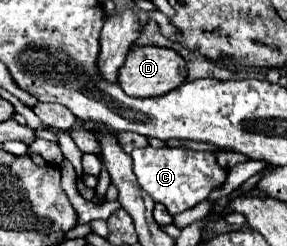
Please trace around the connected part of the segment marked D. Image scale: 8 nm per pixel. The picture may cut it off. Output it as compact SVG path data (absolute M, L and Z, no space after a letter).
M134 46L128 56L124 66L118 72L118 84L120 88L134 98L150 98L150 96L162 96L174 88L178 88L186 80L186 62L184 58L170 50L170 48L160 48L160 46Z

